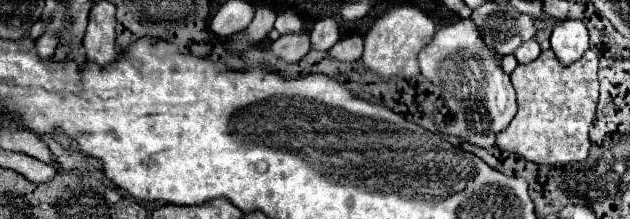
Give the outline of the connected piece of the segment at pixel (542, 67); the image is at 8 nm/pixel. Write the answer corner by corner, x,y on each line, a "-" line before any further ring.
545,50
531,64
519,64
511,72
511,82
517,90
519,110
511,124
499,132
497,146
503,152
519,154
535,164
567,164
587,160
589,156
589,126
595,118
599,98
597,54
587,50
577,62
565,66
553,50

